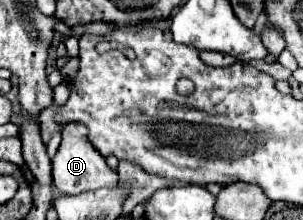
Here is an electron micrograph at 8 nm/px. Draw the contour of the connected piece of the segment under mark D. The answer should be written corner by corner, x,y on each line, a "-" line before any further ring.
71,123
63,131
63,141
53,157
53,185
67,195
77,195
85,191
95,191
101,187
117,187
117,171
109,169
105,157
85,139
85,127

